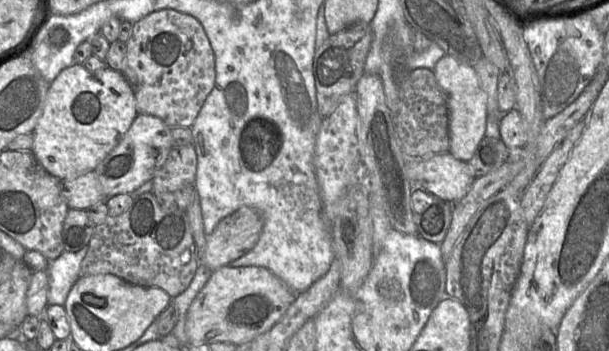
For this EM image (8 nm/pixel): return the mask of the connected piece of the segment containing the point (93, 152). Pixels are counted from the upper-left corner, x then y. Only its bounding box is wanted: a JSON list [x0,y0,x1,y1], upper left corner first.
[32,63,138,181]

